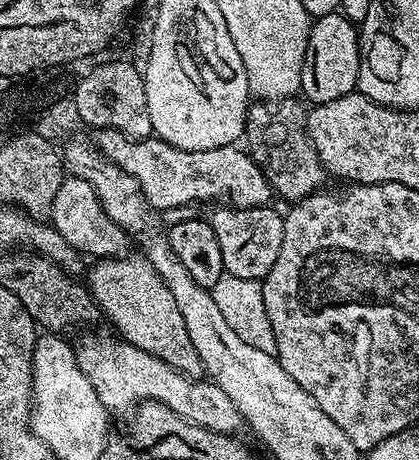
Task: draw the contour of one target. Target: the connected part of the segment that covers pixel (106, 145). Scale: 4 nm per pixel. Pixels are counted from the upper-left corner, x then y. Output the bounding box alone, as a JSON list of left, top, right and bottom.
[91,128,270,214]

